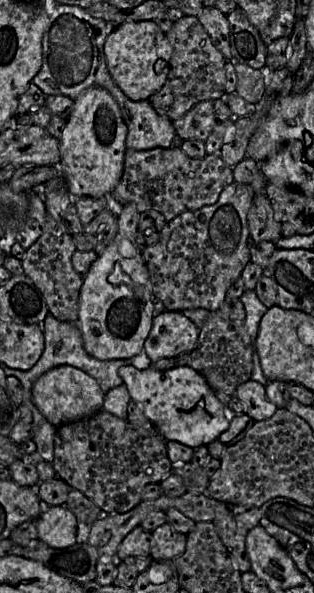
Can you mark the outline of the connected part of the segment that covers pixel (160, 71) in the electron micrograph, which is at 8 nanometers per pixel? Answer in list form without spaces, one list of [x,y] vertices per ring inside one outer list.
[[[153,20],[125,22],[115,27],[104,43],[107,69],[120,90],[132,101],[148,100],[163,86],[171,66],[172,47]]]

